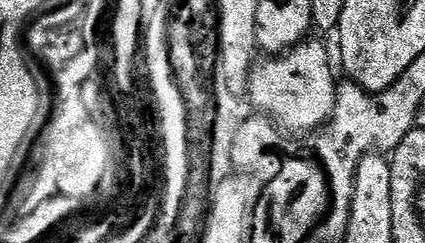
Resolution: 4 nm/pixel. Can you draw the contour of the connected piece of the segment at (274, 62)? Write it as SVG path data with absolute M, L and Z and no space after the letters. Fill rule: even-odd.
M308 39L278 55L267 55L251 67L247 93L260 114L266 114L284 130L304 135L318 130L331 119L335 109L337 80L331 70L331 57L319 41Z

